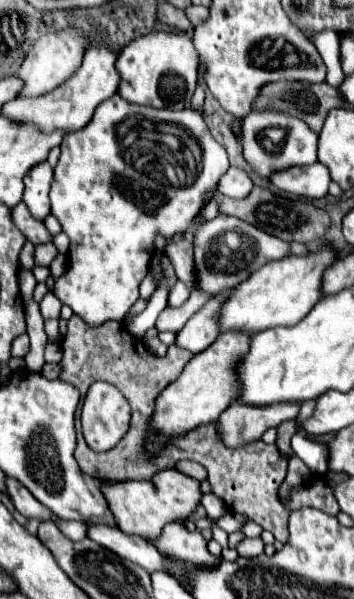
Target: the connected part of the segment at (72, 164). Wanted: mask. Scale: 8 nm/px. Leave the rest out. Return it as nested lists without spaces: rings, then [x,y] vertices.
[[[113,95],[111,99],[103,101],[91,123],[87,127],[65,135],[61,143],[61,157],[55,167],[55,181],[51,185],[51,215],[57,217],[61,223],[63,233],[67,233],[71,245],[69,245],[69,269],[65,275],[61,275],[55,281],[53,293],[61,299],[61,303],[69,305],[73,313],[77,313],[85,323],[89,325],[101,325],[109,319],[121,321],[125,313],[133,307],[133,303],[139,299],[139,283],[143,281],[149,263],[155,255],[155,237],[171,237],[175,233],[187,231],[191,219],[201,211],[203,207],[203,195],[209,191],[221,175],[229,169],[229,159],[225,149],[213,141],[211,137],[199,137],[199,145],[203,147],[203,167],[197,175],[193,185],[186,187],[163,187],[161,183],[155,183],[153,179],[147,179],[147,175],[135,171],[131,163],[125,163],[121,151],[123,151],[123,131],[127,131],[127,119],[167,119],[163,115],[171,115],[169,121],[175,123],[175,111],[159,111],[153,107],[141,107],[131,105],[123,101],[119,95]]]

